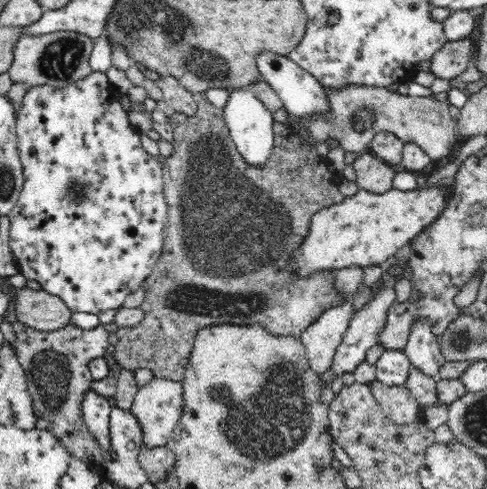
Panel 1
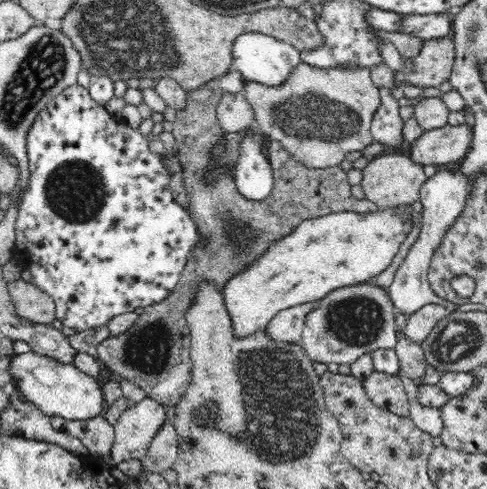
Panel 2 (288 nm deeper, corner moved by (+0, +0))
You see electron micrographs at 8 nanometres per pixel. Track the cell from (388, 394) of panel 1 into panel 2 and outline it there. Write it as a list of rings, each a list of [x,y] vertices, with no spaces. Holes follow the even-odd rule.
[[[372,372],[362,382],[364,382],[368,398],[376,406],[380,406],[392,414],[398,414],[402,418],[410,416],[410,398],[404,388],[404,380],[398,374],[390,376],[390,374],[382,374],[382,372]]]

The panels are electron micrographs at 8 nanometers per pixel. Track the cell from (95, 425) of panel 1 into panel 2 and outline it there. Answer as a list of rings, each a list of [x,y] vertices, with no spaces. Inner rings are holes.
[[[36,352],[16,354],[12,358],[12,378],[22,396],[42,410],[46,416],[62,416],[66,420],[92,420],[104,410],[104,392],[96,378],[84,374],[74,364],[62,364],[50,356],[40,356]]]

